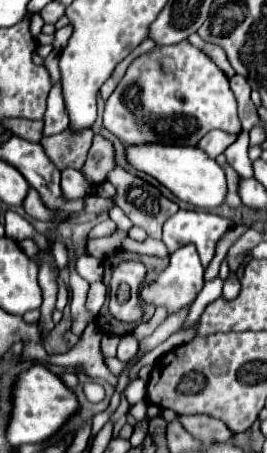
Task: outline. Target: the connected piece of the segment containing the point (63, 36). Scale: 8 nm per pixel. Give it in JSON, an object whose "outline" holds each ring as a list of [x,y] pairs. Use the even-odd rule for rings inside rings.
{"outline":[[[65,25],[63,29],[55,31],[55,43],[53,43],[55,51],[61,51],[61,49],[67,45],[67,41],[69,41],[71,33],[73,33],[73,27],[71,27],[71,25]]]}

